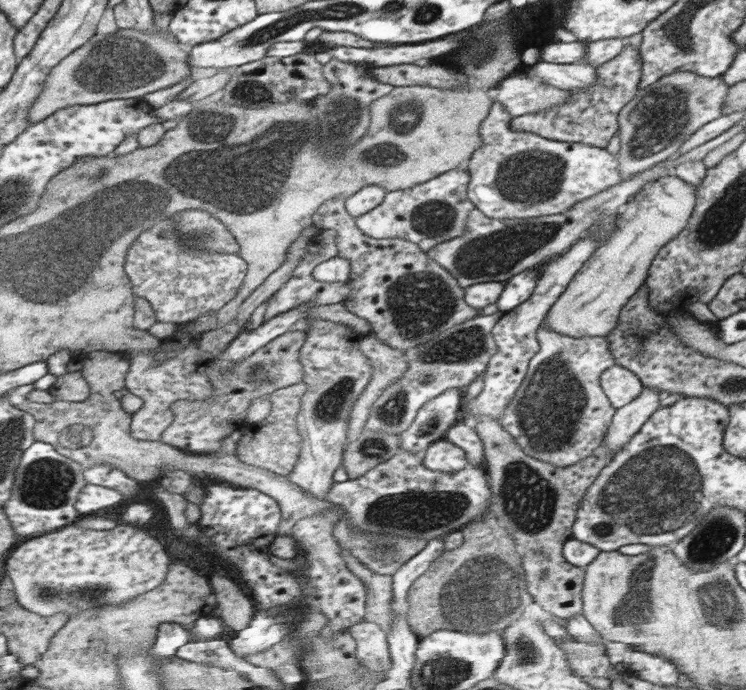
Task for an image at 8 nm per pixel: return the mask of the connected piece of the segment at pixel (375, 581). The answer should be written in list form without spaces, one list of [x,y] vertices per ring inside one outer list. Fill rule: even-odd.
[[[339,546],[339,552],[347,564],[347,570],[351,570],[351,574],[355,574],[365,590],[367,590],[367,598],[365,598],[365,620],[379,624],[385,634],[389,632],[389,622],[393,620],[391,614],[391,588],[393,588],[393,578],[391,576],[381,576],[371,572],[365,564],[361,564],[349,550]]]

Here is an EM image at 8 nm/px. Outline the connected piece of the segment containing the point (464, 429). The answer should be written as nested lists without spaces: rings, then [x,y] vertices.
[[[455,422],[443,436],[443,440],[455,444],[457,448],[461,450],[467,450],[465,458],[467,458],[467,464],[471,466],[485,466],[485,454],[481,452],[483,450],[483,444],[477,436],[477,432],[471,428],[471,424],[465,424],[465,422]]]

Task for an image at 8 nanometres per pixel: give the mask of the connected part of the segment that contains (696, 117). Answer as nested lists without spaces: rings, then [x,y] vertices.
[[[693,72],[671,74],[659,78],[653,86],[635,92],[627,110],[619,114],[619,168],[621,178],[627,180],[667,158],[671,158],[681,144],[703,128],[707,122],[721,118],[721,106],[727,98],[729,86],[721,78],[703,78]]]

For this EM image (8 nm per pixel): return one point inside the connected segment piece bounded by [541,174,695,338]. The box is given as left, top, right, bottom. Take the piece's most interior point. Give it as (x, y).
(589, 307)

